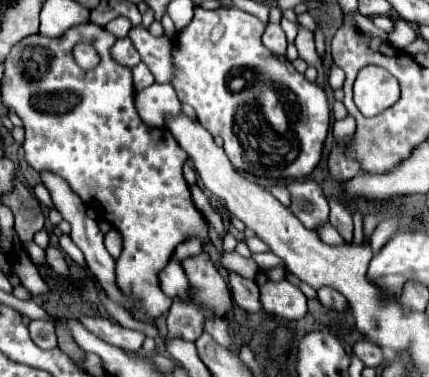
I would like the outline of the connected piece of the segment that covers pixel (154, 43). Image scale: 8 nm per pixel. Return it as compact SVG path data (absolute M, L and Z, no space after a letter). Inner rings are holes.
M143 26L131 28L129 38L133 40L141 62L149 66L155 76L155 82L171 82L175 78L175 64L171 54L171 40L167 36L155 38Z

